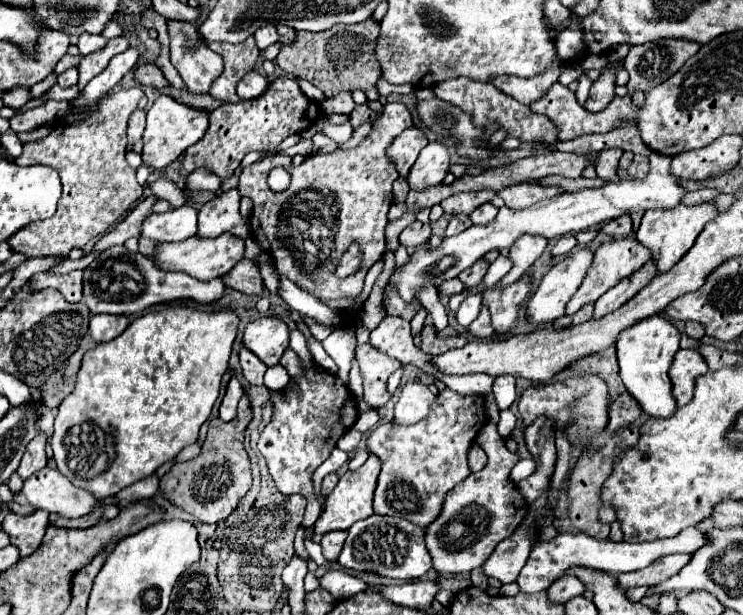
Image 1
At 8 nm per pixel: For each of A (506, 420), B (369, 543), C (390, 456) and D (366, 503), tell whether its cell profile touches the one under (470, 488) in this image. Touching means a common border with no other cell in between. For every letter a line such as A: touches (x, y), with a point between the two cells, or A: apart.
A: touches (498, 433)
B: touches (427, 549)
C: touches (445, 498)
D: apart

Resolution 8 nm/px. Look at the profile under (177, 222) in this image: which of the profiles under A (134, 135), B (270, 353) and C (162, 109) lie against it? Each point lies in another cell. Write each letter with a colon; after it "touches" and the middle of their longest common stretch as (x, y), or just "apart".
A: apart
B: apart
C: apart

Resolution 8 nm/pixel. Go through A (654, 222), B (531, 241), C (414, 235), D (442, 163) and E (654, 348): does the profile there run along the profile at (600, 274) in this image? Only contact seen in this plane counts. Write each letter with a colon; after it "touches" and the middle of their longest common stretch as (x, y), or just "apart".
A: touches (646, 245)
B: apart
C: apart
D: apart
E: apart

